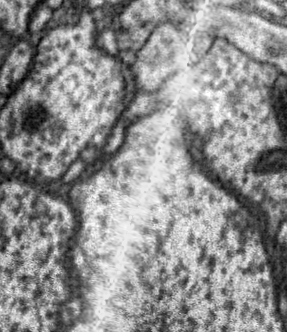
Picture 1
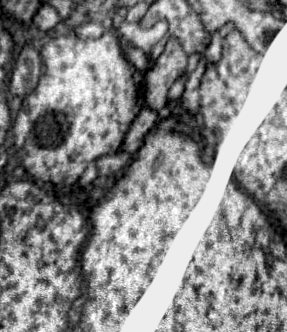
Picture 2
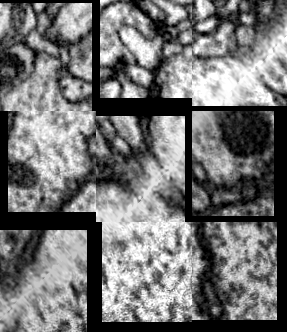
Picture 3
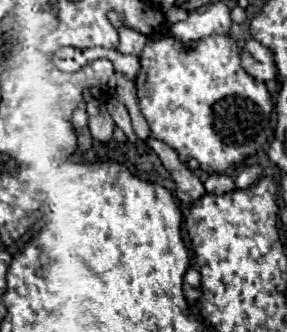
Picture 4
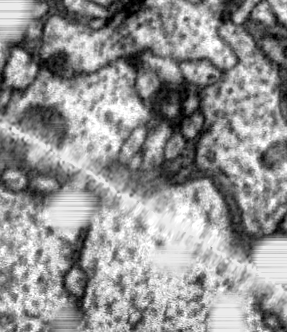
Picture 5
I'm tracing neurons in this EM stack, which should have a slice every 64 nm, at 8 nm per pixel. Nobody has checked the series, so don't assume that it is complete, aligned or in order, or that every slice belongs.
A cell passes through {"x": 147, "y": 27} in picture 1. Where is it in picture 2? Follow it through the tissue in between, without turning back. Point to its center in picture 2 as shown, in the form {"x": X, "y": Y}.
{"x": 182, "y": 23}

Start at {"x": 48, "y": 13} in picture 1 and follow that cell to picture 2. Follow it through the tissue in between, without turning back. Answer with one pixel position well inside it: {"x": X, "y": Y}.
{"x": 46, "y": 17}

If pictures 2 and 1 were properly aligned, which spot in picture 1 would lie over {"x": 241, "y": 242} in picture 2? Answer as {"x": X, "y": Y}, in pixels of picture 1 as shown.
{"x": 212, "y": 233}

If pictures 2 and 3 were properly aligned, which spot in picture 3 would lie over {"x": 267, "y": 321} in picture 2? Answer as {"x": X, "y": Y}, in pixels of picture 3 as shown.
{"x": 50, "y": 327}

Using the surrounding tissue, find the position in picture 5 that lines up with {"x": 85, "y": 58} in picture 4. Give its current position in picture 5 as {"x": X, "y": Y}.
{"x": 189, "y": 68}

